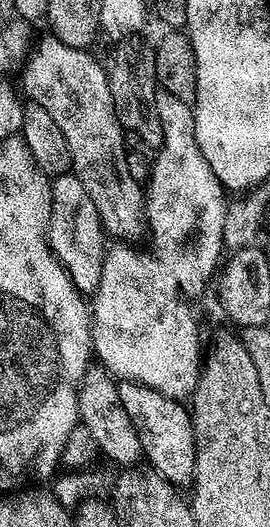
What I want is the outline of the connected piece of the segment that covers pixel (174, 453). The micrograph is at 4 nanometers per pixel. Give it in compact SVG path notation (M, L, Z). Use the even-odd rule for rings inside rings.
M118 382L121 407L133 418L133 427L141 438L141 449L148 464L178 489L185 489L193 483L197 472L197 450L193 432L193 416L184 402L167 397L142 383Z

